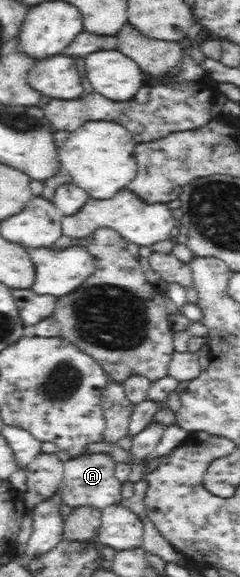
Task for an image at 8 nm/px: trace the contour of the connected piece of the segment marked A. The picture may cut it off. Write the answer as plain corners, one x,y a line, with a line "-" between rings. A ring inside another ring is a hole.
91,453
68,459
64,463
64,480
58,493
60,503
72,509
90,508
102,511
118,505
123,500
120,495
121,483
115,477
114,460
108,453

